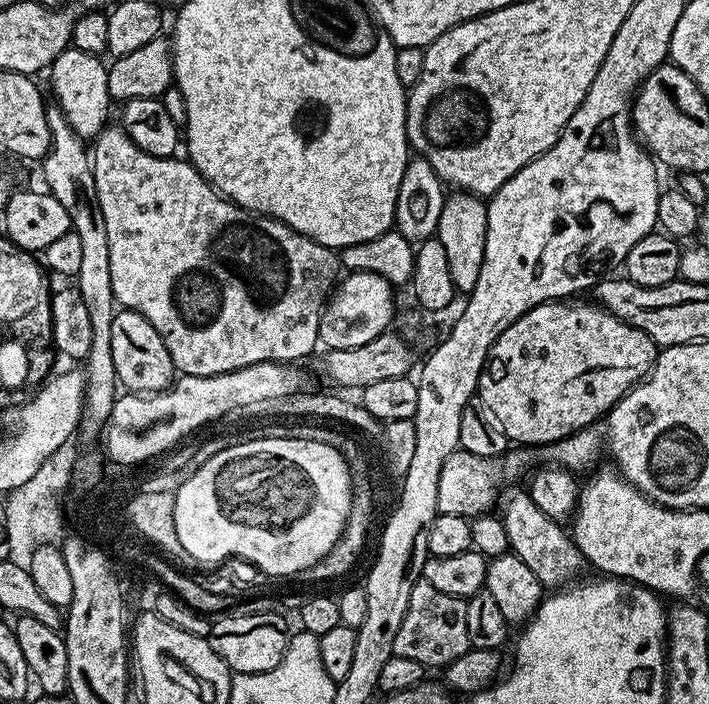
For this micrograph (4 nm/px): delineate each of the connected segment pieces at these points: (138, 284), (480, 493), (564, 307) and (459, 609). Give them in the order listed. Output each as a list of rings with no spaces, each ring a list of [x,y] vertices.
[[[109,126],[101,130],[94,141],[94,147],[91,149],[90,159],[98,202],[102,206],[102,218],[106,218],[106,235],[110,241],[110,286],[114,286],[114,298],[121,309],[142,314],[148,319],[150,326],[158,330],[158,334],[166,342],[172,367],[177,373],[185,376],[217,376],[267,360],[300,362],[296,360],[310,355],[318,348],[320,316],[337,283],[336,275],[341,275],[342,272],[339,255],[333,249],[314,242],[308,236],[301,236],[278,220],[239,208],[237,204],[221,196],[187,159],[146,154],[146,150],[142,150],[124,133],[123,127]]]
[[[457,450],[455,452],[452,452],[450,454],[450,458],[446,458],[444,460],[444,465],[442,466],[442,474],[438,478],[438,506],[436,507],[437,513],[439,513],[439,515],[441,516],[445,516],[446,514],[454,514],[455,516],[466,516],[469,518],[475,518],[481,514],[487,513],[489,509],[491,509],[488,507],[490,507],[491,504],[494,503],[496,500],[496,487],[498,487],[499,484],[505,483],[504,485],[507,485],[509,482],[512,482],[512,481],[507,482],[507,480],[514,479],[515,476],[518,475],[519,472],[522,471],[523,468],[526,467],[527,464],[530,463],[532,460],[531,454],[528,453],[531,451],[528,450],[516,450],[516,451],[520,452],[515,452],[515,450],[509,450],[504,453],[502,458],[499,456],[479,456],[478,454],[470,454],[469,452],[463,450]]]
[[[549,302],[539,304],[536,308],[531,308],[525,316],[518,318],[507,328],[498,339],[492,343],[492,348],[488,352],[488,357],[484,363],[484,369],[480,375],[480,387],[478,389],[478,398],[494,410],[498,422],[502,422],[502,430],[506,430],[509,441],[518,443],[520,446],[543,446],[553,444],[556,440],[561,440],[567,436],[573,436],[576,432],[581,432],[584,428],[597,423],[601,418],[608,415],[609,410],[614,407],[627,392],[636,387],[652,368],[656,365],[658,355],[658,345],[647,336],[642,330],[622,322],[617,316],[611,316],[605,308],[600,307],[595,302],[589,304],[572,304],[576,302]]]
[[[422,578],[414,590],[410,590],[410,606],[406,606],[406,618],[402,618],[402,626],[394,637],[394,656],[414,658],[414,662],[429,669],[440,670],[454,662],[454,658],[466,654],[470,649],[466,634],[467,605],[465,597],[442,594],[442,590],[434,590],[434,586]]]

